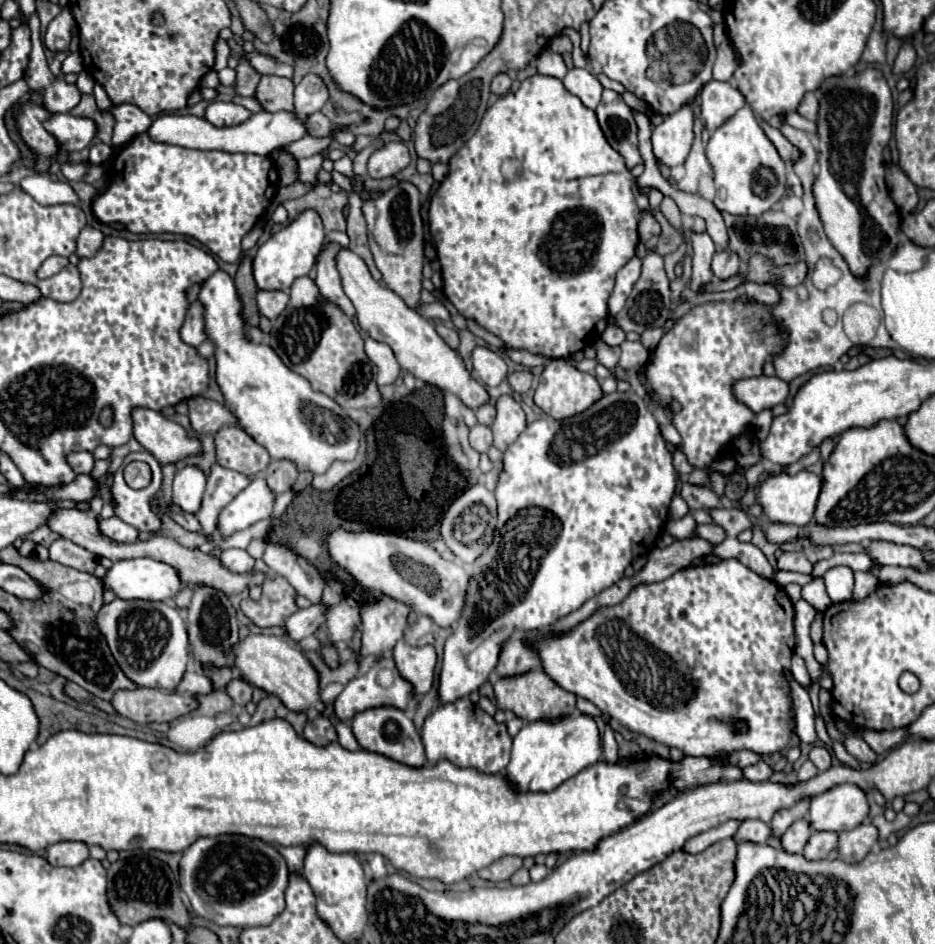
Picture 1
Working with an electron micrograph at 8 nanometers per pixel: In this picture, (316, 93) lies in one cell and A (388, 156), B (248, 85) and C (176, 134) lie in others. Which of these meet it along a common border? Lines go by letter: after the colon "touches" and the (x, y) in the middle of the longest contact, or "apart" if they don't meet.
A: apart
B: apart
C: touches (299, 115)

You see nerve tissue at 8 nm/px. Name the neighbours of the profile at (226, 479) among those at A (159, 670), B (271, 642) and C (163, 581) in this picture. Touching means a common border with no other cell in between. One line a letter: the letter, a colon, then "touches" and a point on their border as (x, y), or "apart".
A: apart
B: apart
C: apart

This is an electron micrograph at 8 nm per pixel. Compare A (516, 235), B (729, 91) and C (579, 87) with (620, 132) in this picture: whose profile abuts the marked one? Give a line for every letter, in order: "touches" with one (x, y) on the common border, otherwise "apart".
A: touches (609, 143)
B: apart
C: touches (600, 99)

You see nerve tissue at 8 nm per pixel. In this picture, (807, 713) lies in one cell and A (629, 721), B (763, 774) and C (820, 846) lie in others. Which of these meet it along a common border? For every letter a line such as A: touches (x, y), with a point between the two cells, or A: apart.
A: touches (788, 688)
B: apart
C: apart

